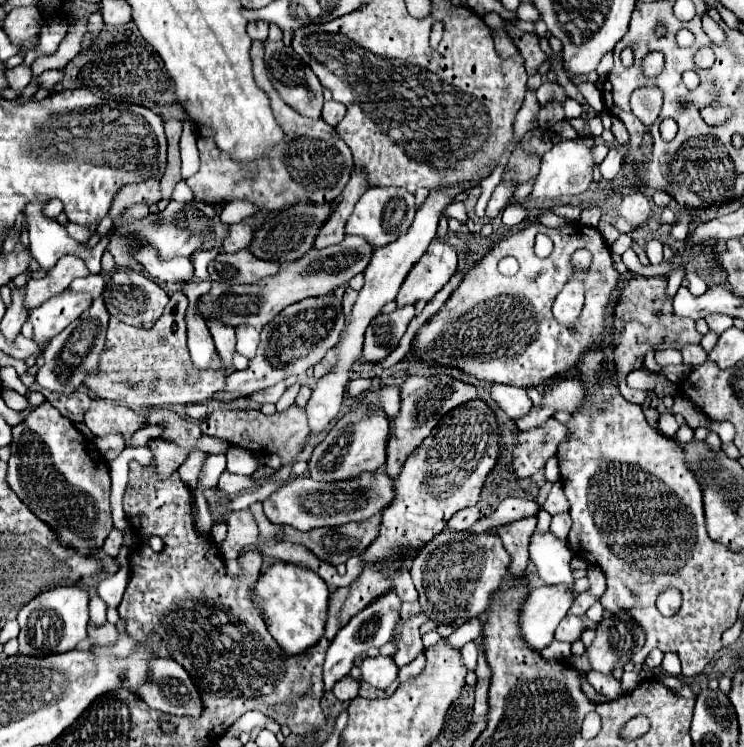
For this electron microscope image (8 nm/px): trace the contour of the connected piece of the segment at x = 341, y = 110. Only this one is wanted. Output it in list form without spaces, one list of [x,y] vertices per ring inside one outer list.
[[[325,101],[323,105],[323,121],[329,125],[337,125],[345,117],[345,105],[339,101]]]

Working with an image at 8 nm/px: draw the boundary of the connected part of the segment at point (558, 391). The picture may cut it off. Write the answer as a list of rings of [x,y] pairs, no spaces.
[[[563,377],[555,383],[551,383],[545,391],[543,391],[543,403],[541,405],[533,405],[531,411],[523,417],[515,419],[517,429],[529,431],[533,427],[543,425],[549,417],[553,417],[555,411],[569,411],[573,413],[575,409],[581,407],[583,397],[589,393],[591,389],[587,389],[579,379],[575,377]]]

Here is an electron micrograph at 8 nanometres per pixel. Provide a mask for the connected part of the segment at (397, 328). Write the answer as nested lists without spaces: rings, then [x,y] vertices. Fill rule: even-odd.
[[[413,305],[395,309],[389,315],[379,313],[367,327],[363,359],[369,365],[375,365],[377,361],[385,359],[399,345],[399,341],[401,341],[403,333],[407,331],[413,317],[415,317]]]

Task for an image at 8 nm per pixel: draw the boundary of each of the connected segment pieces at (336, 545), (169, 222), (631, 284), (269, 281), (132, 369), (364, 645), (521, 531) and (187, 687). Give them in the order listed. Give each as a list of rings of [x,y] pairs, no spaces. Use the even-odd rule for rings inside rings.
[[[381,515],[369,517],[367,521],[361,523],[359,521],[345,523],[341,527],[297,531],[287,525],[283,529],[285,529],[285,541],[301,543],[329,565],[339,565],[353,555],[363,555],[363,551],[371,545],[371,541],[375,541],[379,525],[381,525]]]
[[[171,201],[167,205],[165,211],[159,213],[151,213],[149,217],[141,219],[141,221],[131,221],[121,225],[115,235],[111,237],[107,251],[111,251],[111,255],[115,257],[115,265],[117,269],[133,269],[135,265],[135,253],[143,247],[143,245],[153,245],[161,257],[189,257],[195,249],[203,247],[203,249],[211,249],[211,247],[221,247],[223,239],[227,235],[227,225],[223,225],[219,221],[219,215],[215,213],[215,209],[207,203],[199,203],[199,201],[191,201],[191,203],[177,203]]]
[[[631,277],[621,281],[621,297],[613,313],[613,363],[617,369],[619,391],[629,403],[641,405],[649,397],[649,393],[633,391],[625,383],[625,377],[635,369],[635,365],[643,365],[649,349],[681,351],[689,343],[701,343],[703,335],[695,329],[695,321],[689,317],[675,317],[675,313],[671,313],[671,301],[673,299],[667,297],[667,277]]]
[[[347,235],[339,245],[331,245],[327,249],[319,249],[319,251],[311,249],[299,261],[283,265],[283,269],[279,269],[279,275],[275,275],[275,277],[263,277],[263,281],[251,283],[251,285],[247,285],[247,283],[243,283],[243,285],[213,283],[211,291],[207,295],[199,297],[197,309],[201,311],[205,321],[217,319],[217,321],[223,321],[233,327],[253,325],[253,327],[261,329],[263,325],[267,325],[271,321],[271,317],[281,313],[287,305],[303,301],[305,297],[327,295],[333,289],[337,289],[339,285],[347,285],[357,273],[365,271],[365,267],[369,265],[369,261],[373,257],[373,251],[375,249],[371,245],[367,245],[367,241],[363,241],[363,237]]]
[[[175,293],[167,303],[163,315],[153,329],[135,329],[125,325],[117,317],[109,319],[105,349],[99,359],[99,373],[91,373],[83,385],[101,399],[123,401],[129,407],[169,407],[215,401],[215,393],[223,391],[225,377],[233,369],[223,369],[221,357],[215,353],[211,369],[195,369],[187,353],[183,309],[187,309],[187,297]]]
[[[395,591],[379,597],[375,603],[371,603],[369,607],[365,607],[361,613],[357,613],[331,641],[327,655],[325,655],[325,665],[323,665],[323,679],[325,679],[325,691],[331,691],[333,685],[345,677],[357,655],[365,653],[371,647],[381,647],[385,643],[389,643],[393,639],[393,629],[395,623],[399,621],[399,609],[401,609],[401,599],[397,597]]]
[[[535,515],[523,517],[519,521],[507,523],[499,529],[499,537],[505,545],[505,549],[511,555],[511,565],[509,565],[509,579],[517,579],[525,573],[527,563],[529,563],[529,551],[527,543],[531,537],[531,529],[535,529]]]
[[[153,657],[149,679],[139,687],[139,697],[151,707],[171,715],[201,715],[201,697],[187,671],[171,657]]]

